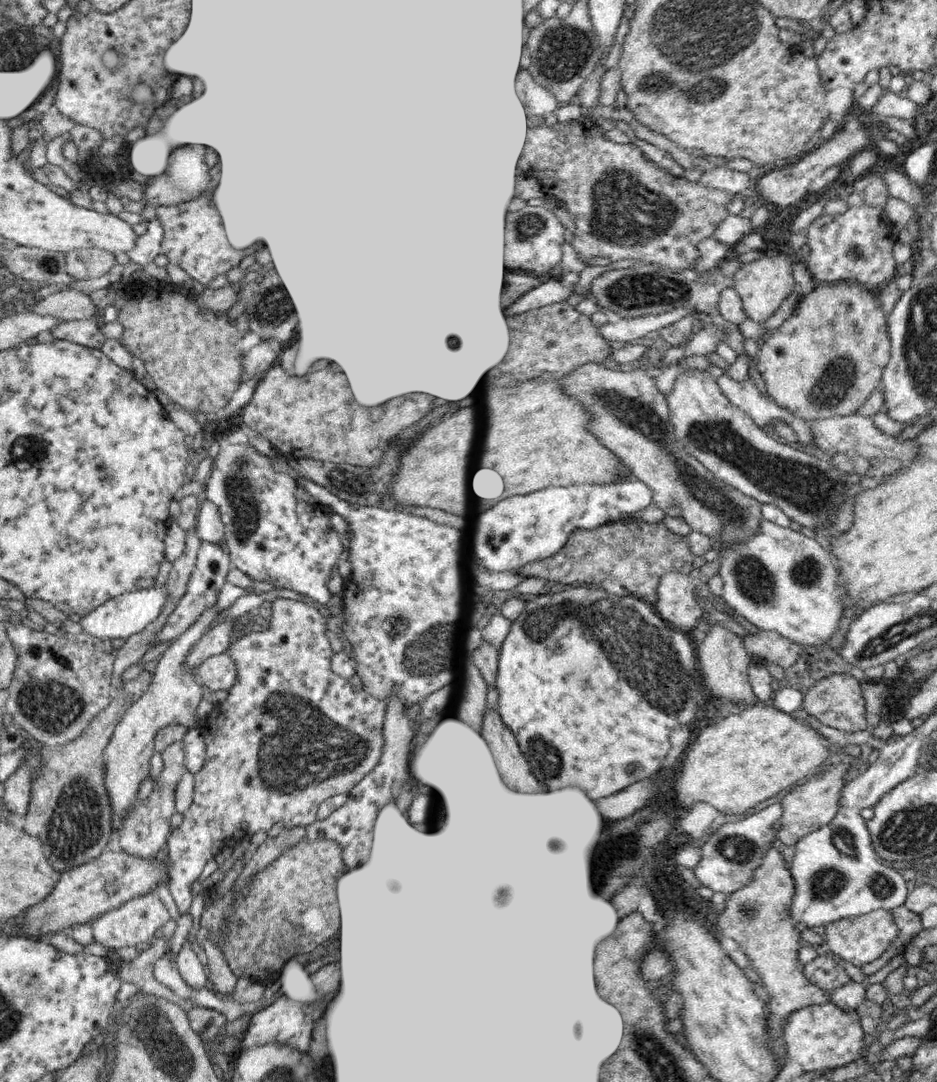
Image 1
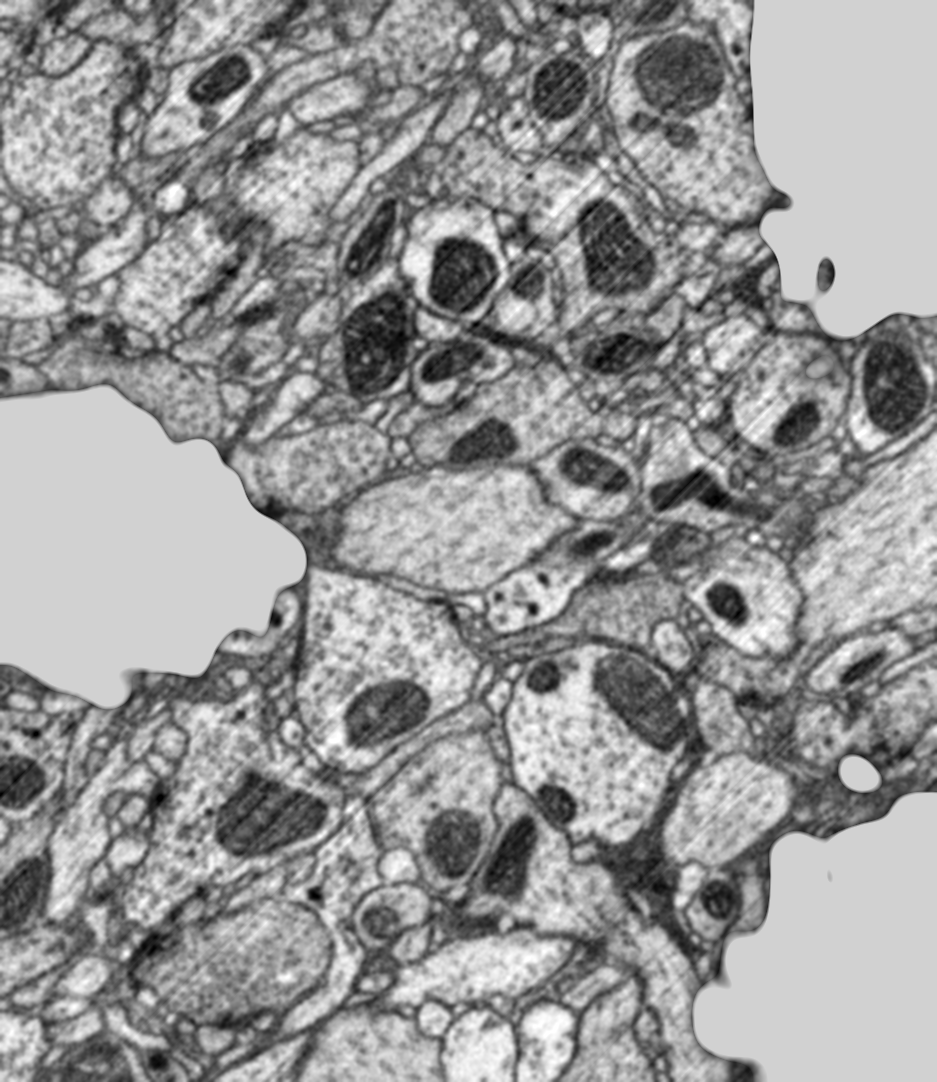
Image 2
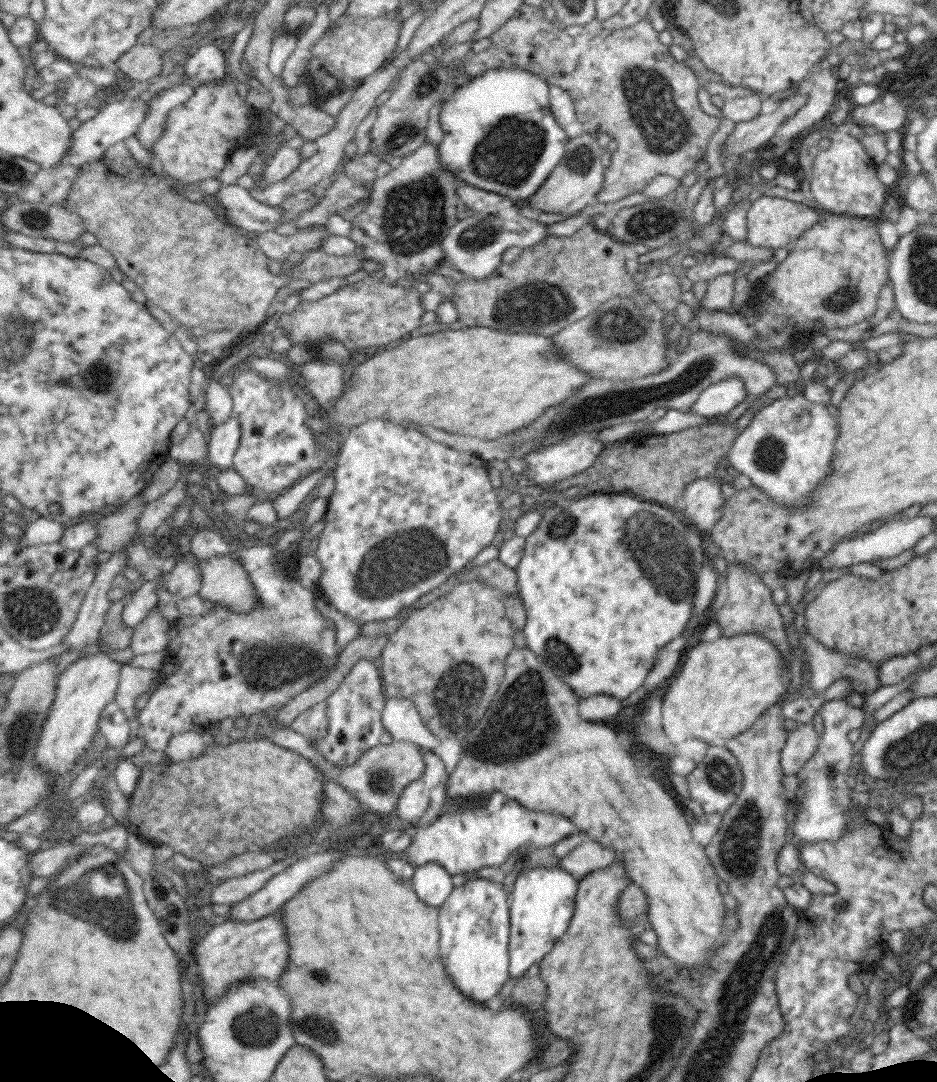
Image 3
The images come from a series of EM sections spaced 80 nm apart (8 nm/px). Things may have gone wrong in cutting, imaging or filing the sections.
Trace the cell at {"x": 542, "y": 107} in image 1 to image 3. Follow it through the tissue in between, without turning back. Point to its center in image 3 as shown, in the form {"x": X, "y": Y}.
{"x": 572, "y": 1}

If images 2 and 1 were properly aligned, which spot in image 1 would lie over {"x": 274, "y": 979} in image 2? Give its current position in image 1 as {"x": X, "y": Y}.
{"x": 292, "y": 926}

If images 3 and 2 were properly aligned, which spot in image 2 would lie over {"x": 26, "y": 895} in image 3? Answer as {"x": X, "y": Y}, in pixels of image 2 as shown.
{"x": 24, "y": 1076}

